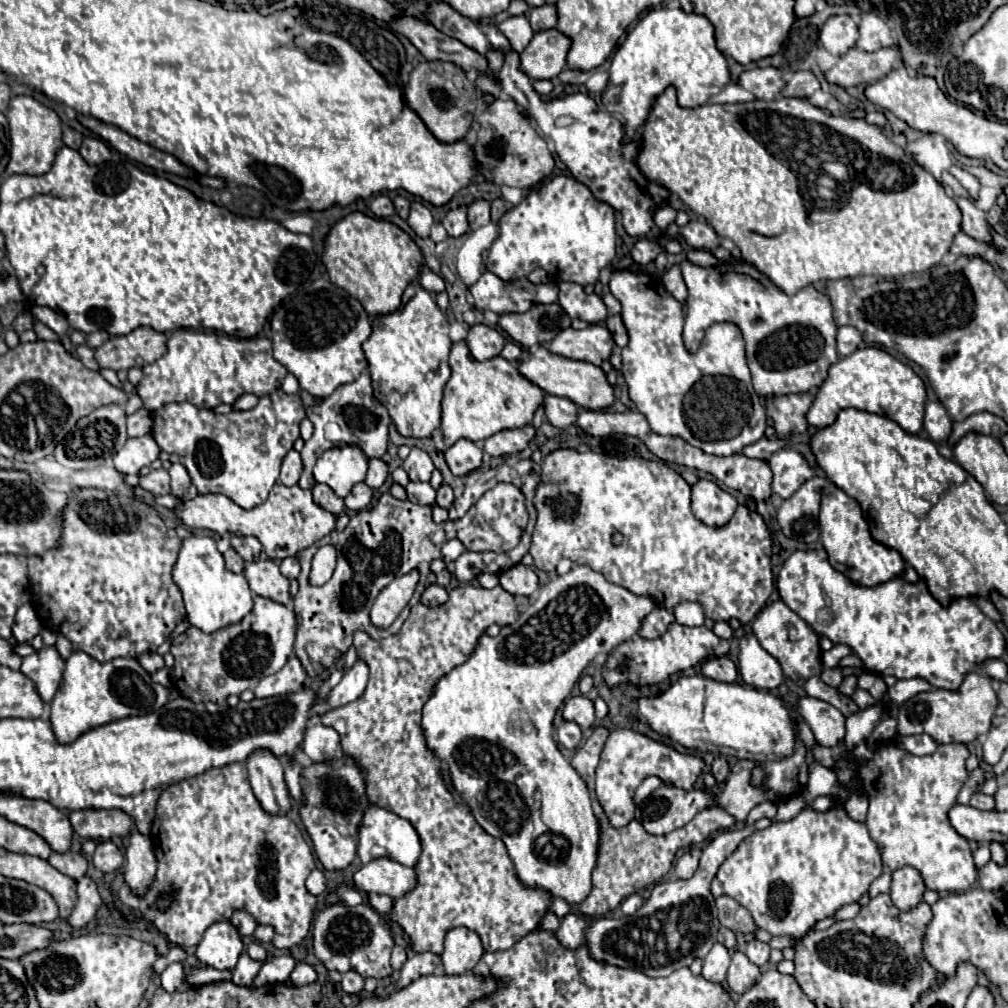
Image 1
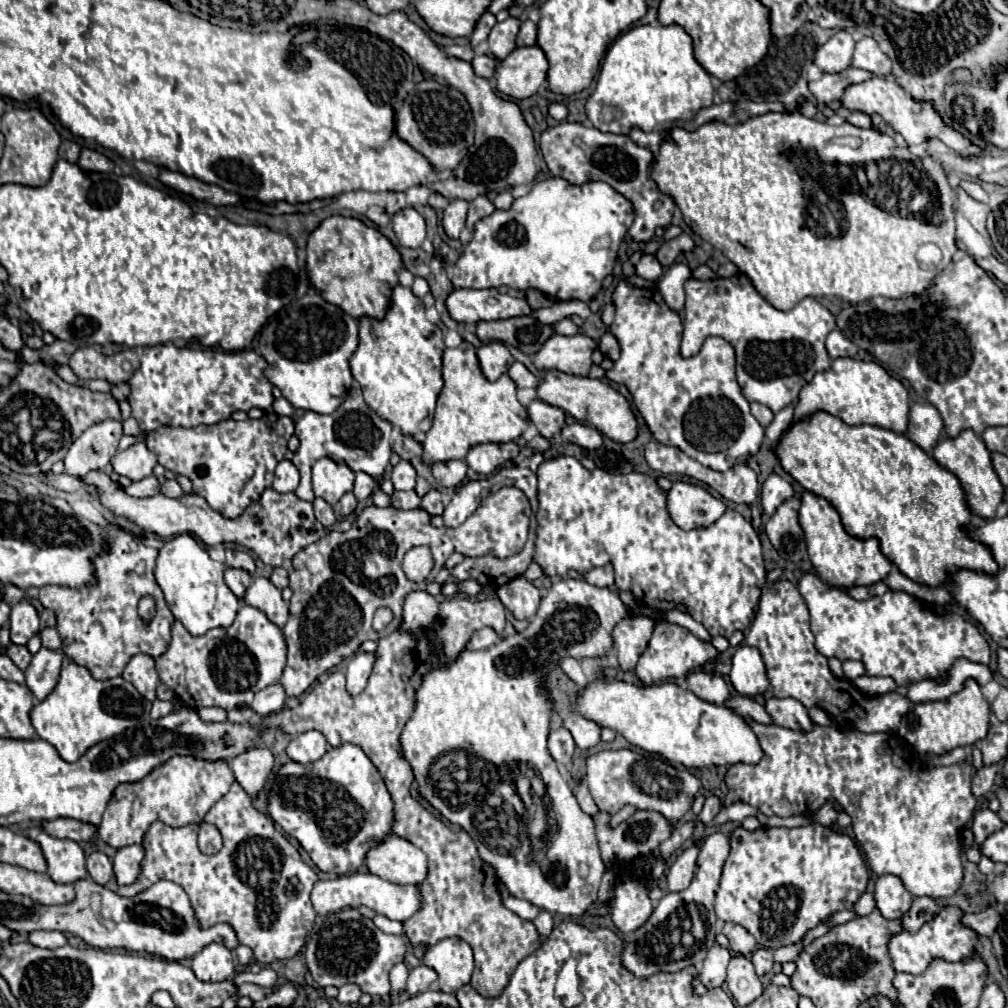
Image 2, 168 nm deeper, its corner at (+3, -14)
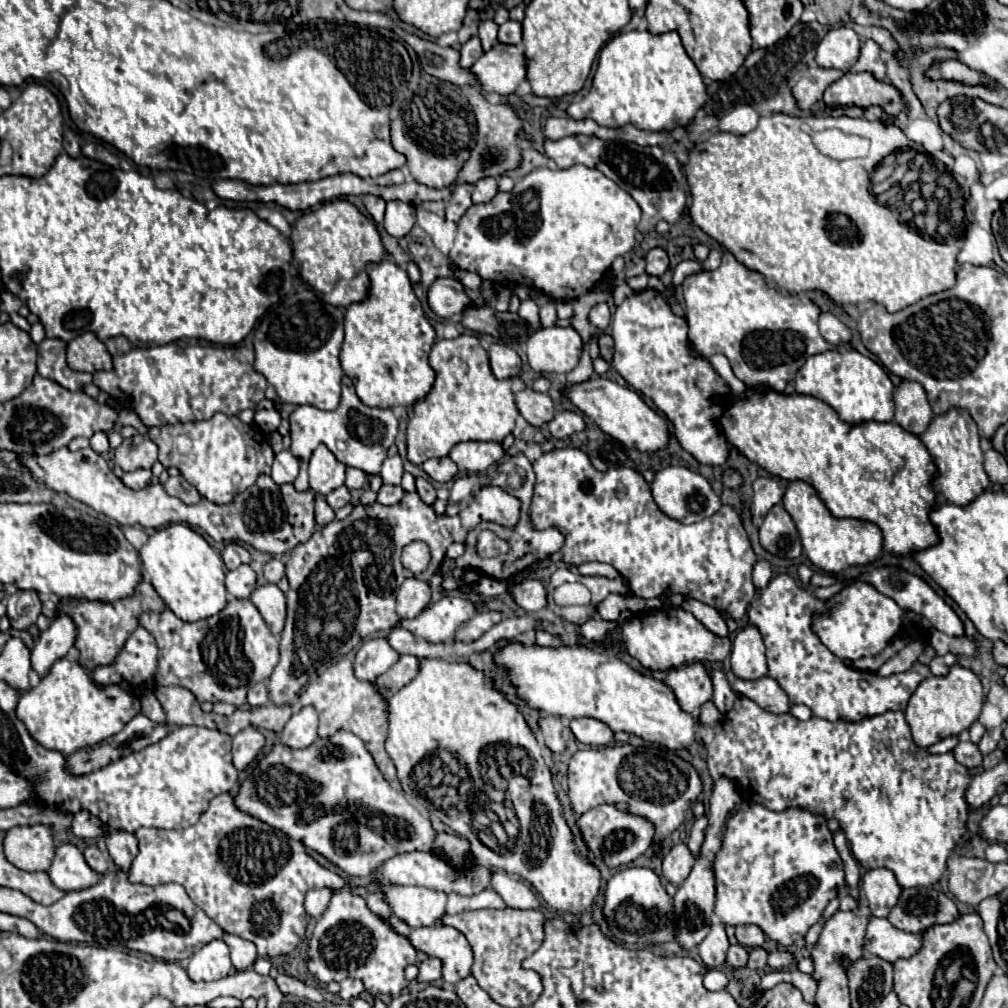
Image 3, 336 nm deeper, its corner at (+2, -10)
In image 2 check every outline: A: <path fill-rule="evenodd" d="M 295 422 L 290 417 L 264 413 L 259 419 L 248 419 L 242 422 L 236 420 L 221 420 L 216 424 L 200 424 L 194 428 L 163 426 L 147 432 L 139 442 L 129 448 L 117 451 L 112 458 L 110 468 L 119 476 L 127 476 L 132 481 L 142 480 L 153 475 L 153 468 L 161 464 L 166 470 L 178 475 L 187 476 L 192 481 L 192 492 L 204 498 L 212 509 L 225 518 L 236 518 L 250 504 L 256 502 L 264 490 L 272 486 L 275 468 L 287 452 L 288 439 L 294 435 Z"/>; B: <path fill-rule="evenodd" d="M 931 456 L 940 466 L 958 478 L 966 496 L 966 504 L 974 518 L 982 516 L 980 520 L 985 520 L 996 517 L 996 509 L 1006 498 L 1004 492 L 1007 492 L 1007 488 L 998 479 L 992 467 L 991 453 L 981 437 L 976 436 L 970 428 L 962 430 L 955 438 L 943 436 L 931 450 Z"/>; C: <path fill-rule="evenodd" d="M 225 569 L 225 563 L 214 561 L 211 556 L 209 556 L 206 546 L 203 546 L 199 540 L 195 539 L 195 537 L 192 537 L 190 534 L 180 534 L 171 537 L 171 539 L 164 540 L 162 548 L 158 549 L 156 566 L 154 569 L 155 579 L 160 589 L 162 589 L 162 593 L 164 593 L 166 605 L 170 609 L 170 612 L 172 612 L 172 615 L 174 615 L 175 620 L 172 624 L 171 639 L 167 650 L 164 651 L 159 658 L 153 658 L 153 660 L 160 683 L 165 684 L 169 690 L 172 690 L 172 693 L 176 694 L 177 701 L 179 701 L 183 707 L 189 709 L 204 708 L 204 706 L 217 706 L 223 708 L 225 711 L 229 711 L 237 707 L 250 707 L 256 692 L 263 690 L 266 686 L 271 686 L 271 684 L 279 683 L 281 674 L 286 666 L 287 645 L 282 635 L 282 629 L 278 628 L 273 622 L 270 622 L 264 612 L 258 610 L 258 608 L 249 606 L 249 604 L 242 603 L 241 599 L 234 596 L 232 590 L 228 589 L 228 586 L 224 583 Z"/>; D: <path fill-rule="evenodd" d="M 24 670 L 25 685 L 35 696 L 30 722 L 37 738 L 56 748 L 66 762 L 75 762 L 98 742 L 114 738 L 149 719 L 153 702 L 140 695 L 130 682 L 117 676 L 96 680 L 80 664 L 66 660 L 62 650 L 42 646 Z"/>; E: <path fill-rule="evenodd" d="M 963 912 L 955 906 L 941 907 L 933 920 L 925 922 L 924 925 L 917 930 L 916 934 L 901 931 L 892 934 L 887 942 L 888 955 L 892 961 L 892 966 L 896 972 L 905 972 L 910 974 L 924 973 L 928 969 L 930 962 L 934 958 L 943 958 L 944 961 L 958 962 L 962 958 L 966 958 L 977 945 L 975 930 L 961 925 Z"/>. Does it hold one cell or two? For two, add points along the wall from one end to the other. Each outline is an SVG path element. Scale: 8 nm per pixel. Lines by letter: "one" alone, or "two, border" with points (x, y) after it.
A: two, border (140, 439), (156, 456), (159, 462)
B: one
C: two, border (242, 603), (230, 625), (211, 627), (201, 635), (193, 635), (175, 619)
D: two, border (66, 660), (60, 668), (54, 687), (41, 700), (36, 701)
E: one

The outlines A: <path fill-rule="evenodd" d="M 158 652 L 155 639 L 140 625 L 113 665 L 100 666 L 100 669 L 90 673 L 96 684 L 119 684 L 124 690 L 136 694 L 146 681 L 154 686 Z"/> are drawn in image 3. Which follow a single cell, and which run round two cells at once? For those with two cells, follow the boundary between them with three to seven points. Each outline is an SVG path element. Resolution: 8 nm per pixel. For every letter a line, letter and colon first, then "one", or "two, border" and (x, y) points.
A: one

